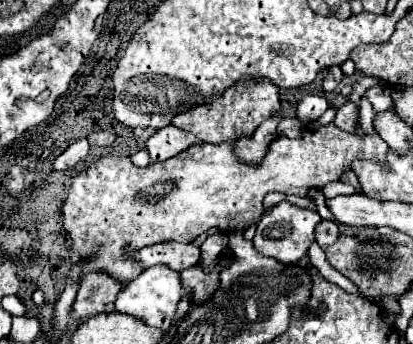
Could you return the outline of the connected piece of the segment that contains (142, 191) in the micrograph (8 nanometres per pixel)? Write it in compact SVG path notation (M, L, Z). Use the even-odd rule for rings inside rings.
M323 125L313 131L305 131L303 139L287 139L277 137L269 153L265 155L263 163L257 167L243 165L233 155L235 141L225 141L219 145L203 145L203 147L191 147L185 153L179 153L177 157L171 157L171 161L163 163L151 163L147 169L141 169L129 161L129 157L121 155L107 155L95 161L91 167L83 169L73 181L69 195L63 203L63 229L71 241L69 249L75 253L77 259L85 261L81 265L83 273L101 271L109 277L115 277L119 283L127 283L135 279L143 265L133 257L135 251L163 241L179 241L179 243L191 243L201 233L209 231L211 227L219 227L225 233L241 229L245 223L253 223L263 213L263 197L267 193L279 191L285 195L299 195L305 197L311 187L323 189L327 183L337 181L343 171L349 171L353 159L373 159L383 161L387 153L387 143L379 135L357 135L357 133L345 133L337 129L335 125Z

